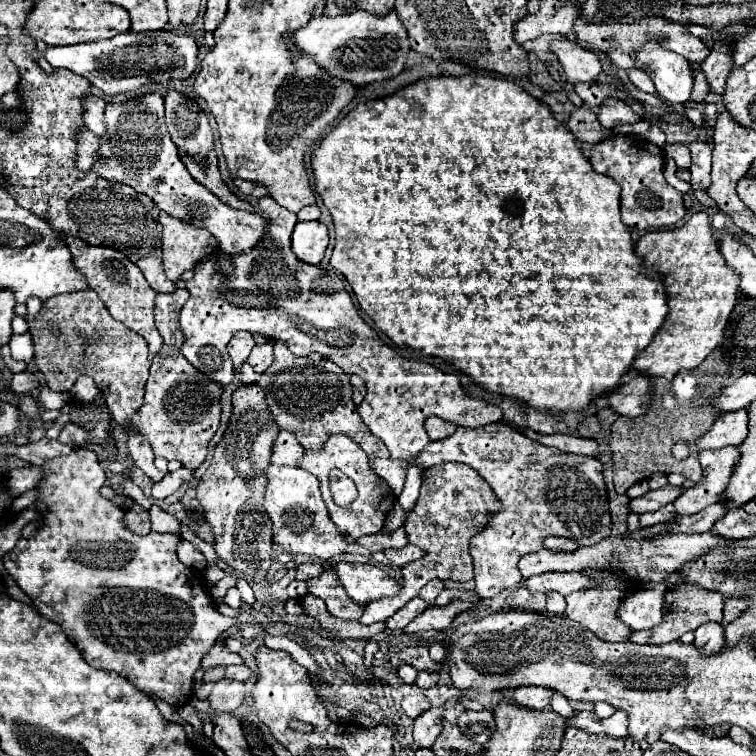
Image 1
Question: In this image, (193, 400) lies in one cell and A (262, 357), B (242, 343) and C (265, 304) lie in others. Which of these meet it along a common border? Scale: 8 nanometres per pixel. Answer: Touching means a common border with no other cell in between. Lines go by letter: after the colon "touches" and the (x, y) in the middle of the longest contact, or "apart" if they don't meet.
A: apart
B: apart
C: touches (184, 341)

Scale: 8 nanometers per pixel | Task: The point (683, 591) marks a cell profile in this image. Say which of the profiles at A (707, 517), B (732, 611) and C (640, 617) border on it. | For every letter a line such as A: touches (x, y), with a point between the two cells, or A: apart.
A: apart
B: touches (722, 611)
C: touches (662, 615)

